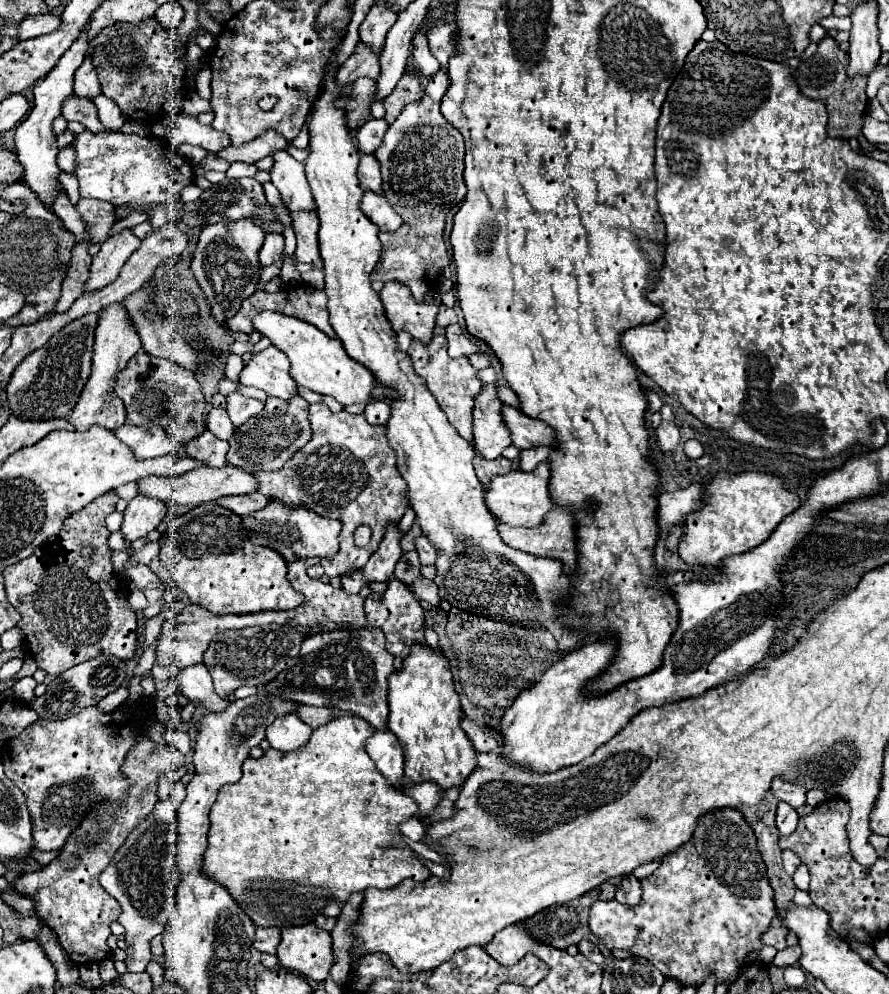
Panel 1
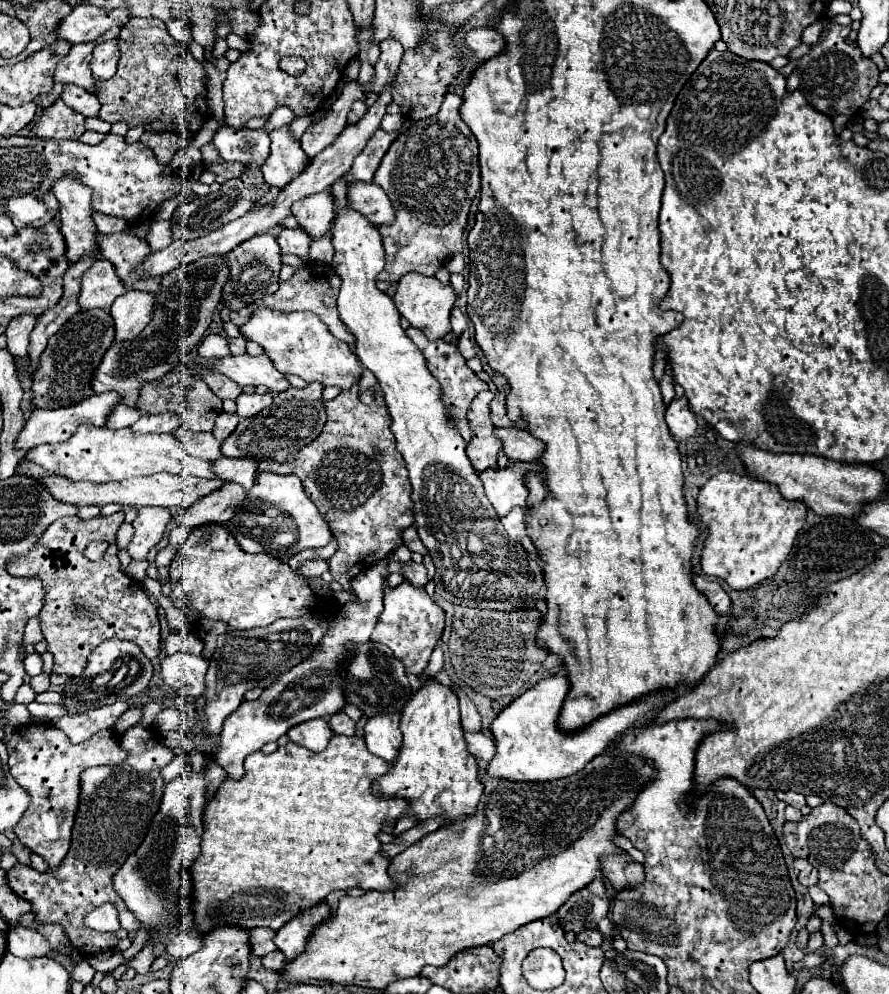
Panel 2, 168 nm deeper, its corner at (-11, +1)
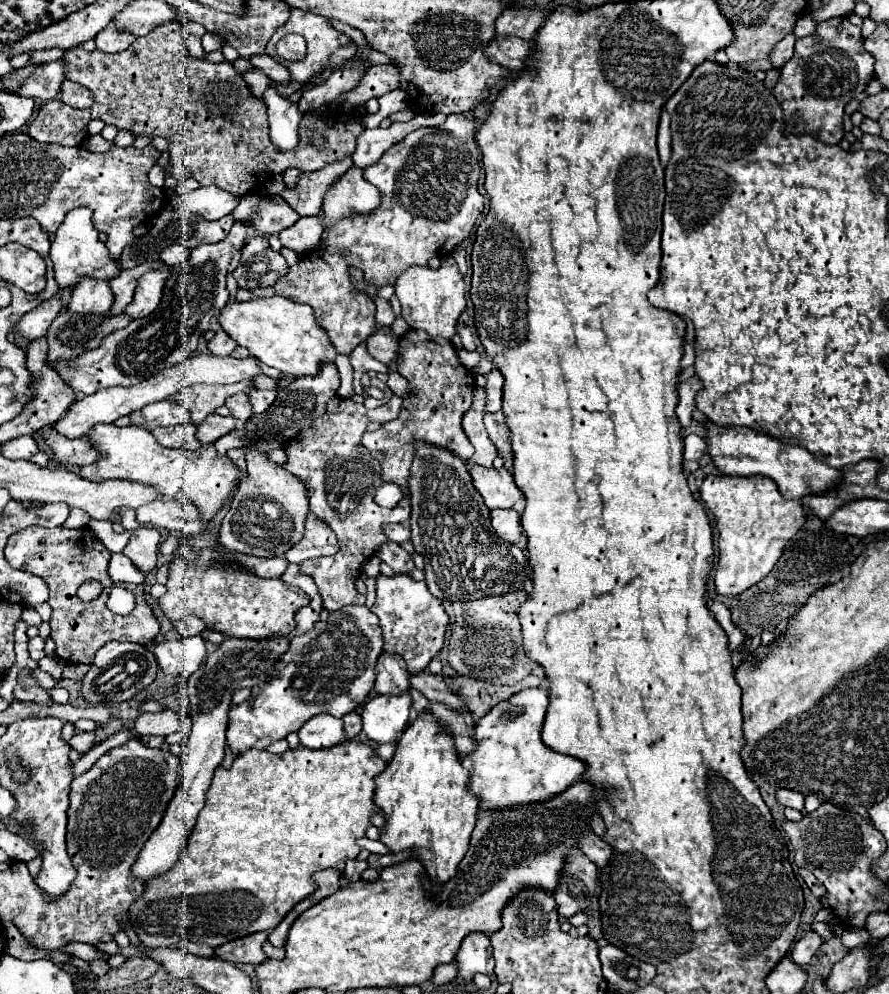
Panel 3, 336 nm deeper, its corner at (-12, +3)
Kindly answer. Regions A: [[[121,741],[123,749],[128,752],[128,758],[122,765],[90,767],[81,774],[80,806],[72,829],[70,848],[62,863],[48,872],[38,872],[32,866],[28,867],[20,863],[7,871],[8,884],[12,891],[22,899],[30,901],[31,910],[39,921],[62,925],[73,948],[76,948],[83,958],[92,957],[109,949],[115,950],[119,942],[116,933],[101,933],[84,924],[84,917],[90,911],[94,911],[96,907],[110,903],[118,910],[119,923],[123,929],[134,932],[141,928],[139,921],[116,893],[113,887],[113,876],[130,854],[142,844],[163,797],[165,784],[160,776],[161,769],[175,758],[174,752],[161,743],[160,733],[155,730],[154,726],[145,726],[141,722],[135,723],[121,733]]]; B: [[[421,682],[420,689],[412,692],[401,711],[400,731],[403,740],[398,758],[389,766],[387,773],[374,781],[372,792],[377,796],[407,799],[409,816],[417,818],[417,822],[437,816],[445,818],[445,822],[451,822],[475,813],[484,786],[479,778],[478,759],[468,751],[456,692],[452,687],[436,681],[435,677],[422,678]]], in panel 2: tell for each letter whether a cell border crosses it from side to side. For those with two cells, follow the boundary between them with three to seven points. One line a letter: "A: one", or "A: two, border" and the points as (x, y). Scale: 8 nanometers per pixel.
A: one
B: one

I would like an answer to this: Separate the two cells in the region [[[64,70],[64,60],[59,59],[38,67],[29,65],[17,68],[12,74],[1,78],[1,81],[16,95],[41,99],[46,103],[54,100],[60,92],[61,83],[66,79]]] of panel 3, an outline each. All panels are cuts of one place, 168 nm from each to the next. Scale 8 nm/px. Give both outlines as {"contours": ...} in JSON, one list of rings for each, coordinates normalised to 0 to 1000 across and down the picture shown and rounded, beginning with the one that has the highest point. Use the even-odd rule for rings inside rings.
{"contours":[[[[71,59],[46,64],[29,77],[25,86],[16,92],[24,98],[46,100],[51,104],[58,102],[67,93],[69,84],[74,79],[72,75],[73,63]]],[[[33,65],[19,68],[13,74],[1,78],[2,84],[7,86],[7,89],[10,89],[11,92],[16,93],[20,88],[25,86],[25,82],[28,81],[29,77],[33,77],[33,74],[42,67],[39,65]]]]}

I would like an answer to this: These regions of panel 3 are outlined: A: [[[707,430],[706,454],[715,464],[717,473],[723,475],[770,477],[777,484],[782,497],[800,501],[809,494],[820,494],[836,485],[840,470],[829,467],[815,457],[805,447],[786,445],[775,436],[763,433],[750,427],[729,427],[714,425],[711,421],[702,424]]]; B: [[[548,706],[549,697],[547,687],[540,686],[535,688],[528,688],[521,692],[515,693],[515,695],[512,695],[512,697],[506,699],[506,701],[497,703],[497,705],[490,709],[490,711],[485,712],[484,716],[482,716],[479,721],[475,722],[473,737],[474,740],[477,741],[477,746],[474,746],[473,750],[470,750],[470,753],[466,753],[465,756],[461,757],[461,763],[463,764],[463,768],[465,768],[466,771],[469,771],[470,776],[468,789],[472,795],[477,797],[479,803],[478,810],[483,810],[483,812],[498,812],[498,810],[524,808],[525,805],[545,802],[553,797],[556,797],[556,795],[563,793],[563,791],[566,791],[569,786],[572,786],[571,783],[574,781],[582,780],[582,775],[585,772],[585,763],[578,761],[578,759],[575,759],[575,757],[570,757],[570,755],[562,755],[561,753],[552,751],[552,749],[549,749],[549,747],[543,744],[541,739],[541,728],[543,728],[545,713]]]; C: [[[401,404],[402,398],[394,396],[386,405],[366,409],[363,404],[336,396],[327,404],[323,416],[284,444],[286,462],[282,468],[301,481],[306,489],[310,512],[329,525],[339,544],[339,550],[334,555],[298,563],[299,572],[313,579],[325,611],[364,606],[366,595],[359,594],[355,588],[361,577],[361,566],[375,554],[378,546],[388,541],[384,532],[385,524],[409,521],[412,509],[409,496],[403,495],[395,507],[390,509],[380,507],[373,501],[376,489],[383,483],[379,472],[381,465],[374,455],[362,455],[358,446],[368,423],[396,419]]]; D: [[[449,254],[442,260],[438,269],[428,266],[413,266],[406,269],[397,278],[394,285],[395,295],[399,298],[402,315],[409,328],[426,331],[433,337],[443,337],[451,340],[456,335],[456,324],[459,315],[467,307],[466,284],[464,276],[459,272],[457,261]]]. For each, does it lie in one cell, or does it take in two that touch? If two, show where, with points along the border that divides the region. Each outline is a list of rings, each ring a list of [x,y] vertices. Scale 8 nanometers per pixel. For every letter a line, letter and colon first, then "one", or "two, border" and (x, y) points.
A: one
B: one
C: one
D: one

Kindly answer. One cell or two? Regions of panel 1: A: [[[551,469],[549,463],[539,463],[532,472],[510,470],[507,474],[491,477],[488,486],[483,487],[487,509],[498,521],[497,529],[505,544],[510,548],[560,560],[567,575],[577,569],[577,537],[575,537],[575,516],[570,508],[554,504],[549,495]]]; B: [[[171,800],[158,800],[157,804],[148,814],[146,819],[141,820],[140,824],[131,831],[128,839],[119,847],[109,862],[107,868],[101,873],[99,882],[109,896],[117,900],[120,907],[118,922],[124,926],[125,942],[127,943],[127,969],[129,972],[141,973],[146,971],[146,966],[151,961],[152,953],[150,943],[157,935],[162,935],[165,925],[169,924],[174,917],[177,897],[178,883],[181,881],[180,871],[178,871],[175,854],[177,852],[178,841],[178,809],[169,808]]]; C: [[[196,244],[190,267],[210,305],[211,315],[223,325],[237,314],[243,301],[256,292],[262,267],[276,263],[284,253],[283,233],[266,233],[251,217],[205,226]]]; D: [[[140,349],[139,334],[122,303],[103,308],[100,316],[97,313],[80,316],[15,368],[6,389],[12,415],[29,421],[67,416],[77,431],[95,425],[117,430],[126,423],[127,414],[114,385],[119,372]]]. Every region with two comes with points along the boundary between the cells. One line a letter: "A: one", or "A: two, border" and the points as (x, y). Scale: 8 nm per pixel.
A: two, border (555, 504), (543, 517), (543, 521), (536, 526), (512, 526), (504, 522), (498, 523)
B: one
C: two, border (266, 233), (263, 243), (257, 252), (257, 259), (261, 267)
D: two, border (99, 316), (94, 332), (91, 369), (88, 379), (81, 389), (76, 404), (67, 416)

